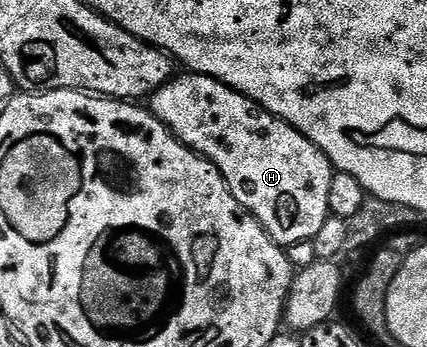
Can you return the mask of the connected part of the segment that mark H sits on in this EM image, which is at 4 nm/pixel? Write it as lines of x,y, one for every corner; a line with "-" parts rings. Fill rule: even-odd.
181,74
175,75
168,83
160,86
148,97
148,107
151,114
184,146
188,146
193,152
197,152
198,155
206,157
206,159
210,160
216,166
216,170
220,170
220,174
224,178
228,190
232,190
232,194
236,198
236,202
240,202
240,206
244,206
244,210
248,210
257,218
262,229
274,241
280,245
289,246
301,240
313,240
316,234
320,234
320,226
324,226
324,222
331,216
330,207
328,206
328,189
332,187
332,178
336,169
331,164
329,158
307,136
300,134
291,124
284,122
278,116
272,115
268,110
264,110
256,102
249,100
244,94
240,94
236,90
224,86
218,80
213,80
207,76
199,76
197,74
182,75
186,76
181,76

